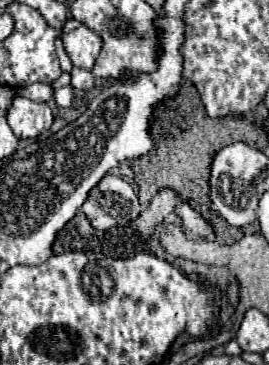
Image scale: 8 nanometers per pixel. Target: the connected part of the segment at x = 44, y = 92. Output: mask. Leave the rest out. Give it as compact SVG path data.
M28 84L28 86L16 88L16 94L30 98L30 100L36 100L36 102L46 102L48 98L52 98L54 90L48 84Z

